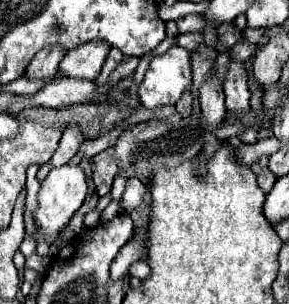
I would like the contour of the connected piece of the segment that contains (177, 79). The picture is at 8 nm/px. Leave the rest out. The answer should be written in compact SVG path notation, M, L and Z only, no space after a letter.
M171 46L163 56L155 56L151 60L145 80L139 86L139 100L145 108L173 106L189 86L189 52L185 48Z

